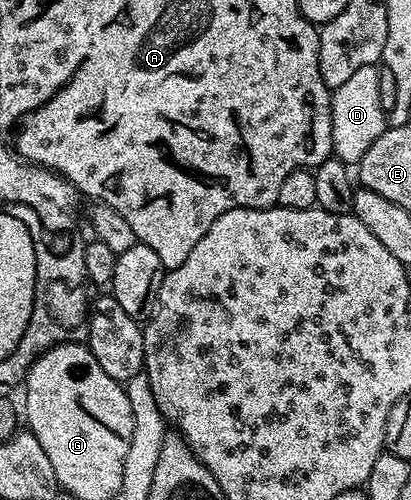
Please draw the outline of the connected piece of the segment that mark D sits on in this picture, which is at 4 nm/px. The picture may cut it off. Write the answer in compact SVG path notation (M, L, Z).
M377 65L359 68L344 84L333 87L330 107L332 108L332 140L334 154L340 161L356 164L372 148L372 144L388 129L388 111L380 104L380 76Z

